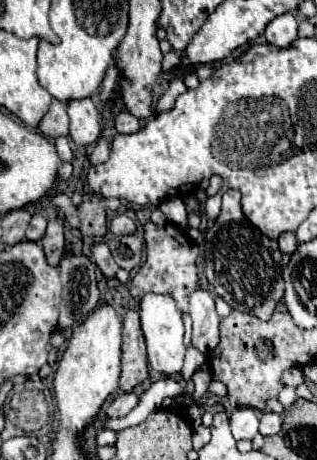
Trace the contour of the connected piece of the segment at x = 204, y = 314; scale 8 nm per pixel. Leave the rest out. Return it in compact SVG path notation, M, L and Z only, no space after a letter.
M197 289L191 297L189 297L189 315L193 319L193 345L201 351L201 353L209 353L213 347L217 347L219 343L219 315L215 313L215 303L211 293Z

